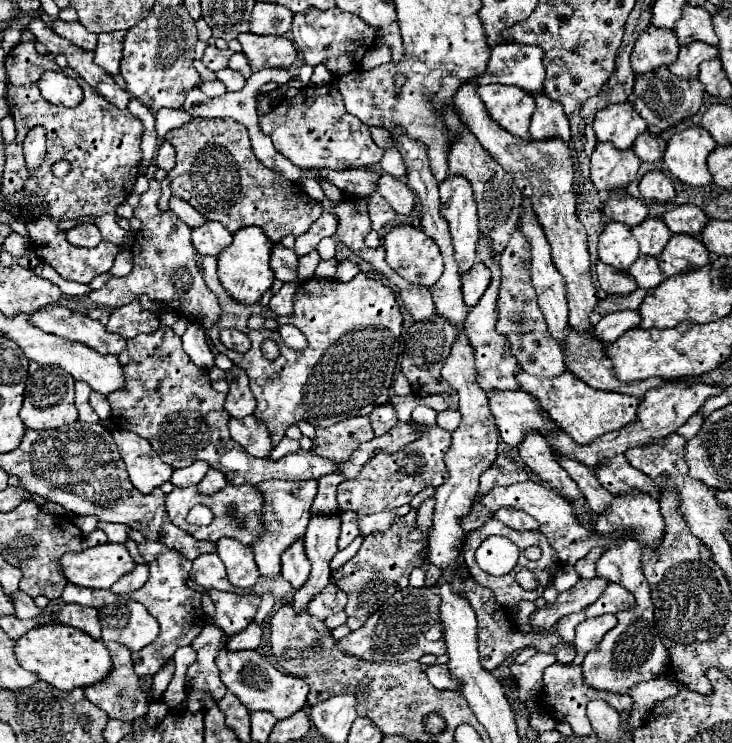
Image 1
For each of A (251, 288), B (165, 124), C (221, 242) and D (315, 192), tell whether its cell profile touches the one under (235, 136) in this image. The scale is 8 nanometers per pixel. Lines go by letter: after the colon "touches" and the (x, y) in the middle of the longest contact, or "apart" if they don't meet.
A: touches (256, 226)
B: touches (178, 127)
C: touches (222, 224)
D: touches (307, 194)

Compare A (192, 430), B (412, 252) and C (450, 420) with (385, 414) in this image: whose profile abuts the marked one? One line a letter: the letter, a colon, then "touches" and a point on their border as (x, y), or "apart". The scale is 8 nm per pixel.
A: touches (388, 431)
B: apart
C: apart

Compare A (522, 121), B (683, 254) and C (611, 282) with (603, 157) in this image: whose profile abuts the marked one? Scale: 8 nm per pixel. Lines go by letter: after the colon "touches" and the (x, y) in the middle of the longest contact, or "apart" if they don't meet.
A: apart
B: apart
C: apart

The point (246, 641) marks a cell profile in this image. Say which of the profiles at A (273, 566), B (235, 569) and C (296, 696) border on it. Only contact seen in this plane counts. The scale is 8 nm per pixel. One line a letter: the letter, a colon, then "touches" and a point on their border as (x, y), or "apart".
A: apart
B: apart
C: touches (239, 650)

